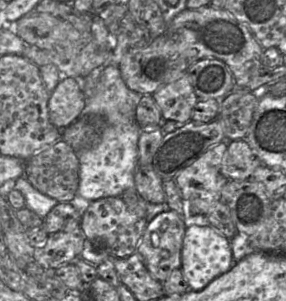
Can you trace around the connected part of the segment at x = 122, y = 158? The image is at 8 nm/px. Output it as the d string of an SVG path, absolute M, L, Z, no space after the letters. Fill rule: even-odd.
M107 65L99 70L94 94L85 98L81 116L99 115L107 125L96 145L76 153L79 160L77 198L80 203L120 197L125 190L135 187L134 174L138 165L138 140L141 132L135 121L135 111L140 97L140 94L126 86L118 66Z

